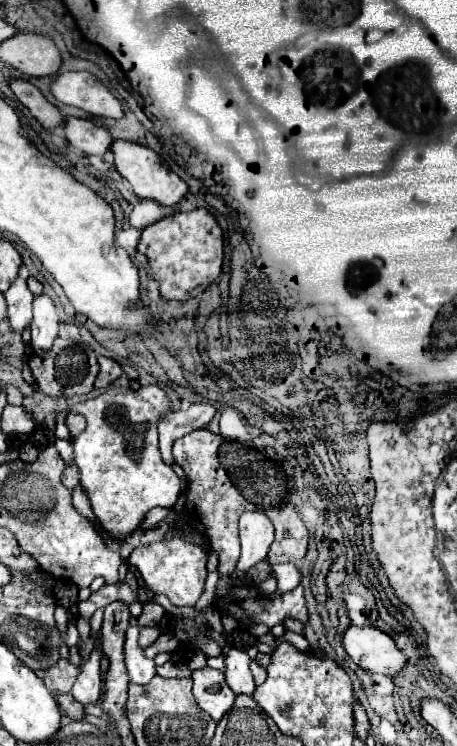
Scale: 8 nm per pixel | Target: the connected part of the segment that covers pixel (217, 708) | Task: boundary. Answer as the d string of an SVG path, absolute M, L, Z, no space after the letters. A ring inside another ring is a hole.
M200 668L192 672L194 680L194 698L198 706L208 712L214 722L220 722L220 718L232 708L236 694L228 688L224 674L220 670L212 668Z

